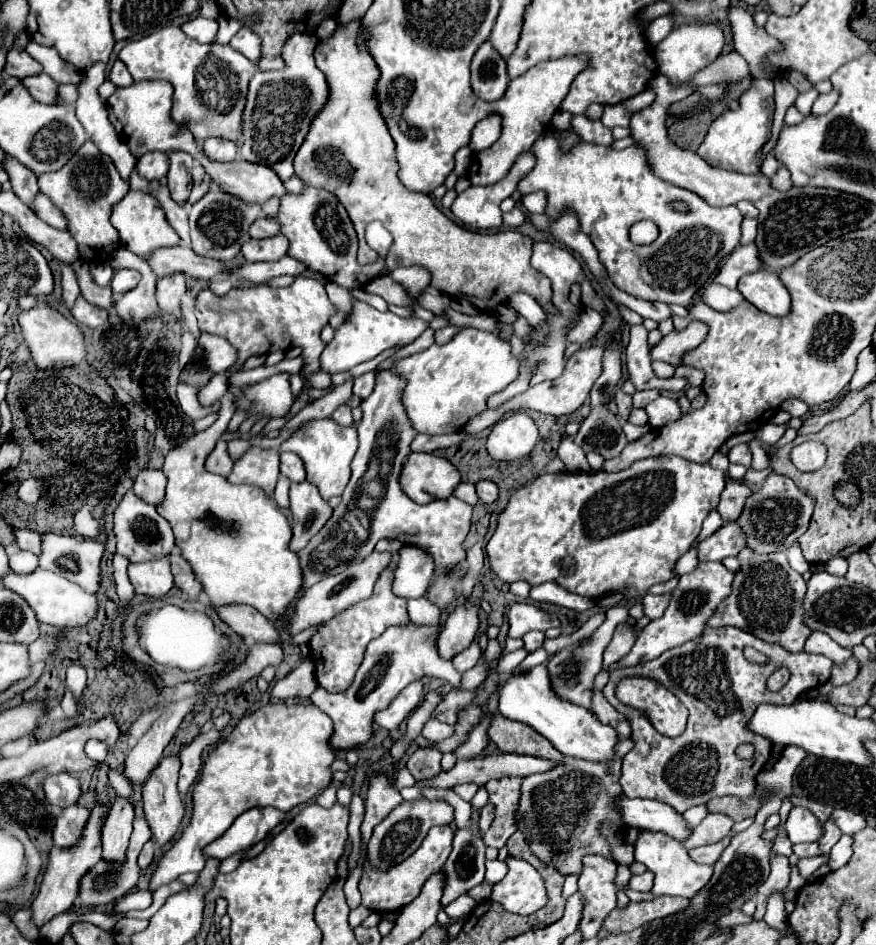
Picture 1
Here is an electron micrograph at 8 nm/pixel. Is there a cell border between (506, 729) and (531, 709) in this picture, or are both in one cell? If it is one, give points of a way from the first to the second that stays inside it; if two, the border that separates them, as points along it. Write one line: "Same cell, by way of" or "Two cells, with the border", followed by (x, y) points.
Two cells, with the border (498, 713), (510, 720), (523, 722), (531, 726), (536, 732), (547, 738), (552, 743), (552, 746), (559, 750), (559, 753), (563, 754), (565, 759)

